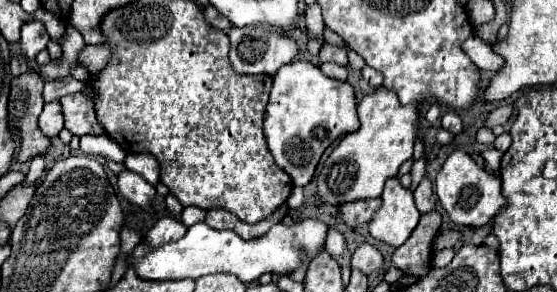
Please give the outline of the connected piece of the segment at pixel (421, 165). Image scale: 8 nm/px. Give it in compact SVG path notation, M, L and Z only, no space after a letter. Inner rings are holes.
M421 157L421 159L417 159L415 163L413 163L413 169L411 169L411 175L413 175L413 185L411 185L411 191L419 185L419 181L421 181L421 177L425 175L425 157Z

